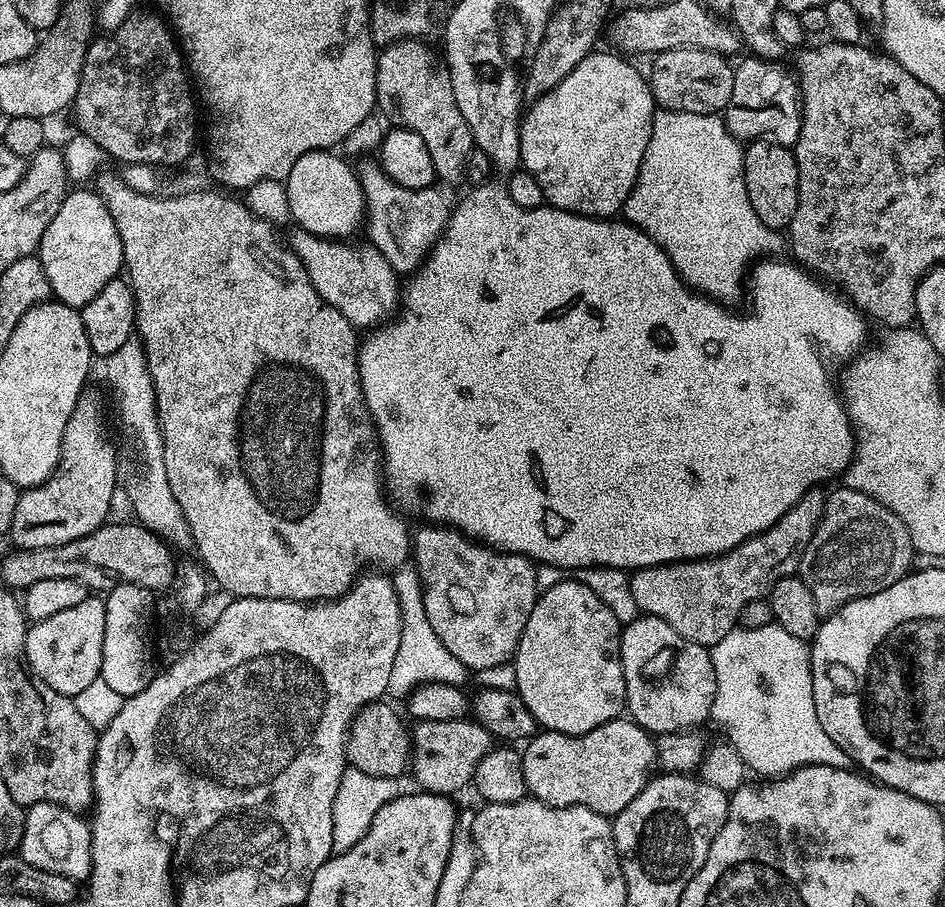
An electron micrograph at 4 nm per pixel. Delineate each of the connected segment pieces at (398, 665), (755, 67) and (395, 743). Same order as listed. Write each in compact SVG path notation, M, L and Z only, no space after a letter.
M404 566L395 573L391 581L396 587L396 597L400 603L402 634L398 642L398 654L394 658L394 670L390 670L388 692L407 698L411 696L412 689L419 688L421 684L463 685L463 680L470 676L469 669L458 662L458 658L454 658L454 654L450 654L446 646L442 646L438 634L434 634L434 626L430 626L426 618L424 586L420 582L420 573L415 567Z
M751 54L745 57L734 68L734 94L722 113L724 125L741 142L766 139L792 148L800 133L800 89L795 75L775 60L761 60Z
M385 702L365 704L352 718L348 728L348 743L346 745L346 760L351 767L362 770L362 774L374 774L374 778L400 778L409 771L412 758L412 737L409 725L400 721L400 716Z

